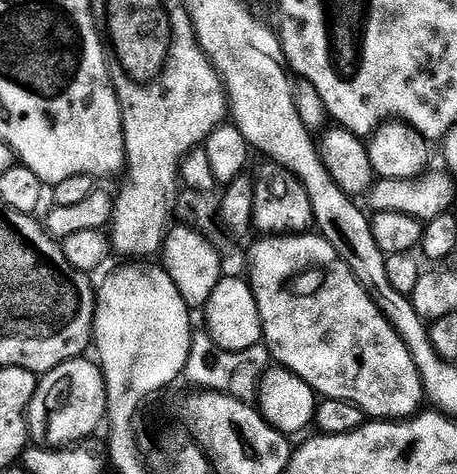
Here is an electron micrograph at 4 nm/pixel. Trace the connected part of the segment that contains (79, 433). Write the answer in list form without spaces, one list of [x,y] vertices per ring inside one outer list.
[[[84,356],[74,361],[59,363],[51,372],[44,374],[37,382],[37,390],[29,404],[29,435],[41,447],[68,447],[84,442],[97,428],[102,427],[105,415],[105,379],[102,368],[96,360],[85,361]]]

